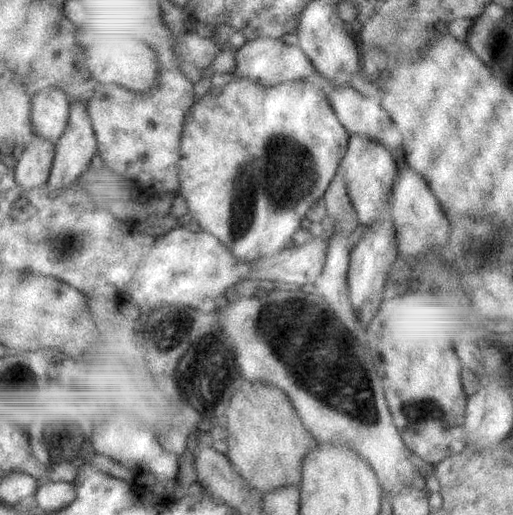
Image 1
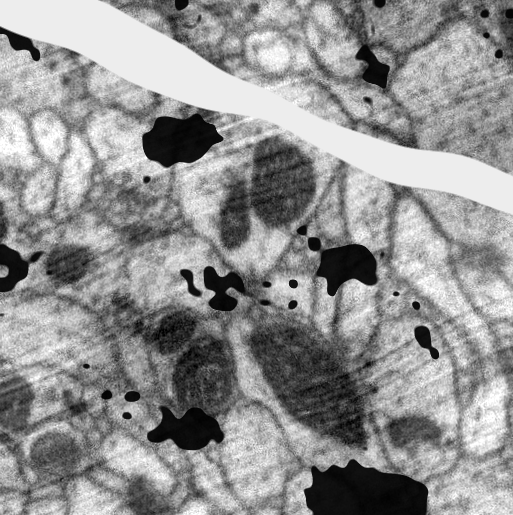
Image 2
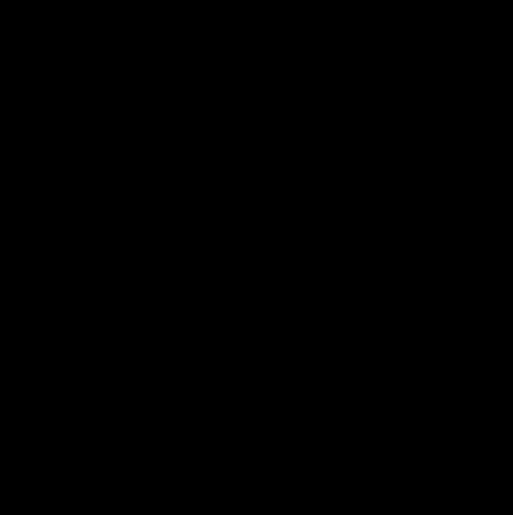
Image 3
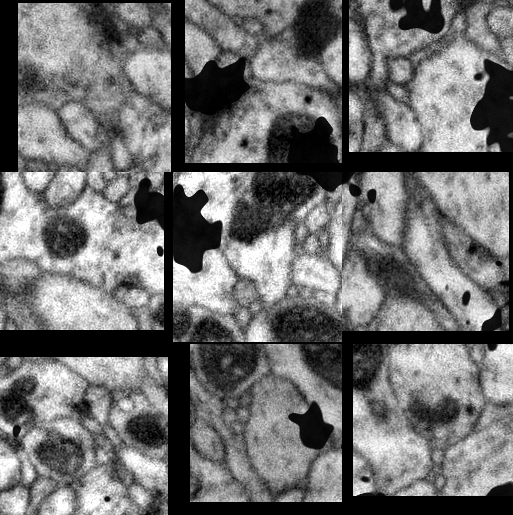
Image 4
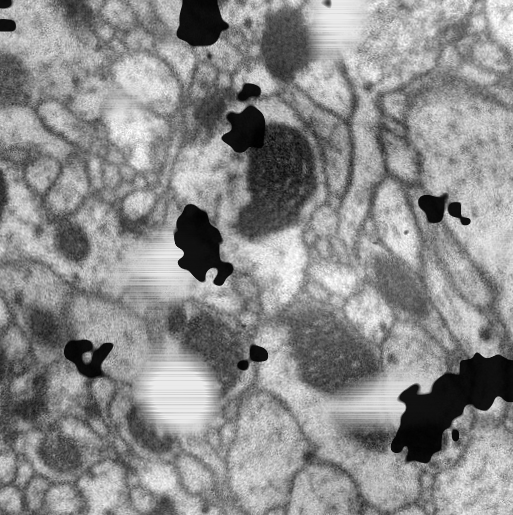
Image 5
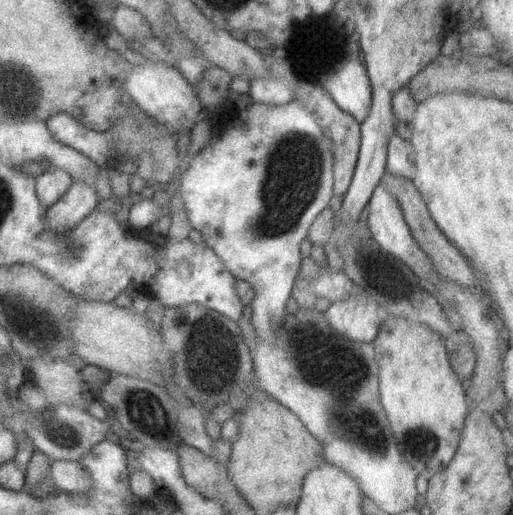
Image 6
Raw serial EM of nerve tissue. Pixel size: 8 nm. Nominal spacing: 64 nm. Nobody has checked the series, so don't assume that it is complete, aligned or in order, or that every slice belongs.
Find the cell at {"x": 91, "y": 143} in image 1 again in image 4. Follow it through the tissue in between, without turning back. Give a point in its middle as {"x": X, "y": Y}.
{"x": 71, "y": 179}

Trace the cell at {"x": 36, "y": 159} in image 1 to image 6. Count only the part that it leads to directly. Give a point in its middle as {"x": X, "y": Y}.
{"x": 51, "y": 186}

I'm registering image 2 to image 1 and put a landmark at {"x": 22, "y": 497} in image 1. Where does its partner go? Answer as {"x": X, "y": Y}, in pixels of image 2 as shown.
{"x": 10, "y": 512}

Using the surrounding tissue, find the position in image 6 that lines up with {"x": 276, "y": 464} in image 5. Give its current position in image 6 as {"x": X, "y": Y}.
{"x": 285, "y": 459}

